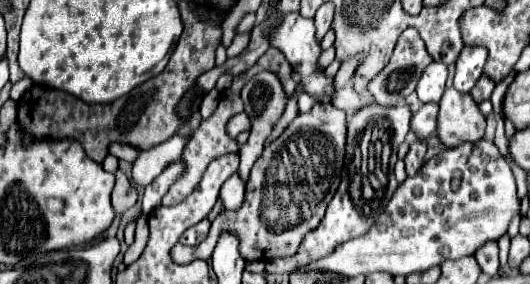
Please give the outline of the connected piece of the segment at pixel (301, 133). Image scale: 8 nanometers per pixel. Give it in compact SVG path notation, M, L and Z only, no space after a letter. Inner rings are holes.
M316 103L308 113L296 115L296 119L264 149L262 157L252 167L244 205L238 211L223 210L211 223L208 236L198 247L186 247L182 243L174 245L172 259L180 265L196 259L210 259L222 231L240 237L240 253L246 261L268 261L296 255L304 235L318 227L326 205L338 189L344 163L344 141L346 113L332 103L328 103L328 107Z

